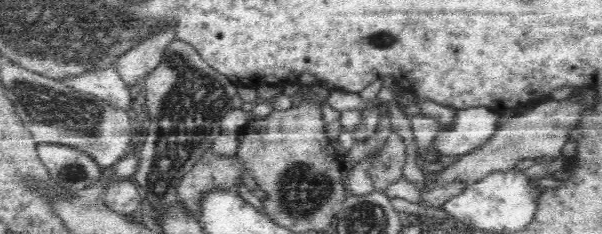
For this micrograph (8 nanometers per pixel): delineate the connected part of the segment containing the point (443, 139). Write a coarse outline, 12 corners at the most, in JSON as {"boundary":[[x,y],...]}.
{"boundary":[[483,106],[458,110],[437,133],[434,153],[465,155],[483,147],[501,115]]}

